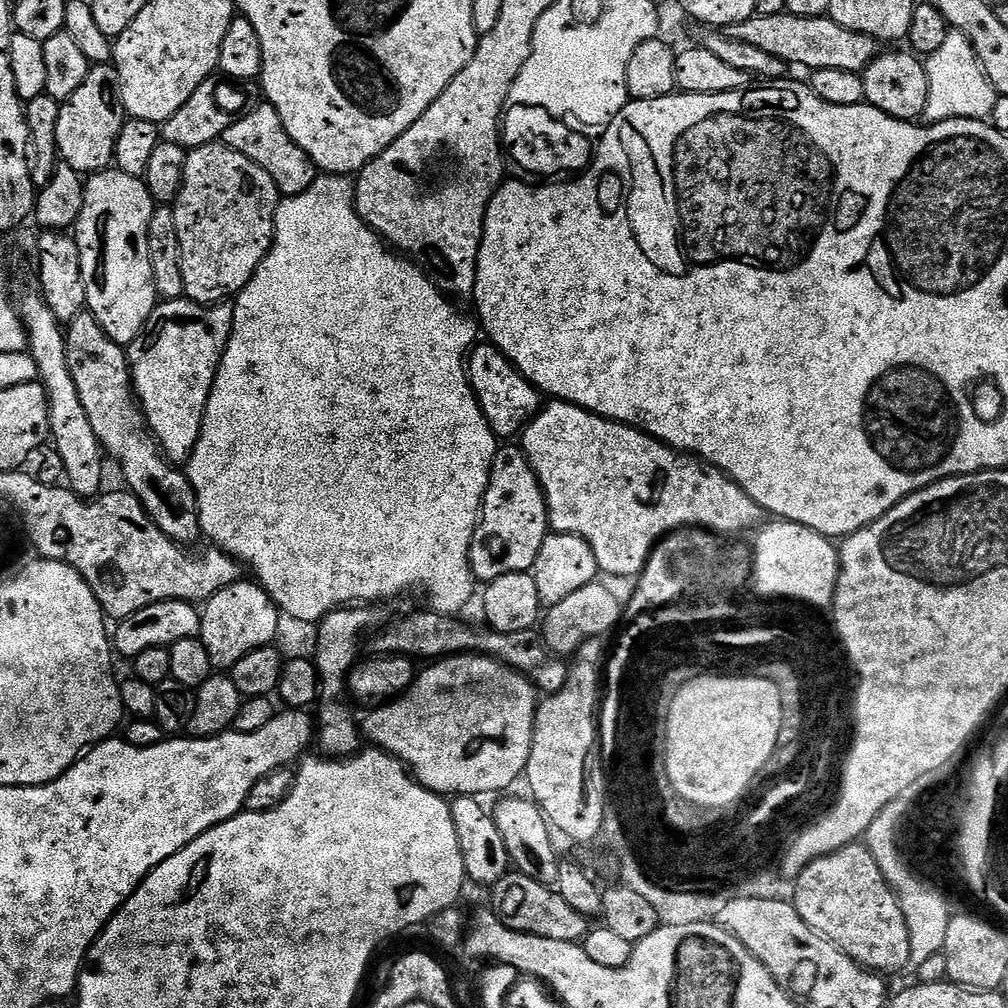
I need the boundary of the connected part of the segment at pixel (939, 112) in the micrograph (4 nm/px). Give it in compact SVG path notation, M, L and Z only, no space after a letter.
M950 30L941 48L924 62L927 70L927 106L923 117L927 123L940 123L958 117L986 120L991 117L999 93L989 82L969 39L961 32Z

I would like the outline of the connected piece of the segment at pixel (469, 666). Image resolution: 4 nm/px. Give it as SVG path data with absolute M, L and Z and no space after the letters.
M483 654L446 656L429 664L404 695L369 711L372 713L362 720L363 739L402 761L419 784L439 796L484 798L487 792L507 793L528 766L538 707L536 685L509 664Z

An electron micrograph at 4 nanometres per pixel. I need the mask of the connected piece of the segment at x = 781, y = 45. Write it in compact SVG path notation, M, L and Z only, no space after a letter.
M789 12L770 14L769 16L751 16L737 24L731 24L726 30L731 40L746 42L766 54L774 54L774 58L782 58L789 66L801 64L807 70L850 70L863 73L870 66L870 62L878 55L878 41L870 34L858 34L858 30L846 30L846 26L838 26L838 22L828 19L827 16L818 18L798 18Z

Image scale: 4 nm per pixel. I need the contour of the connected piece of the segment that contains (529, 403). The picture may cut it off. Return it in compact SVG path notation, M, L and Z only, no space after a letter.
M480 342L467 357L468 383L480 403L486 422L497 438L512 436L521 431L528 421L536 417L542 407L542 393L513 366L491 343Z

